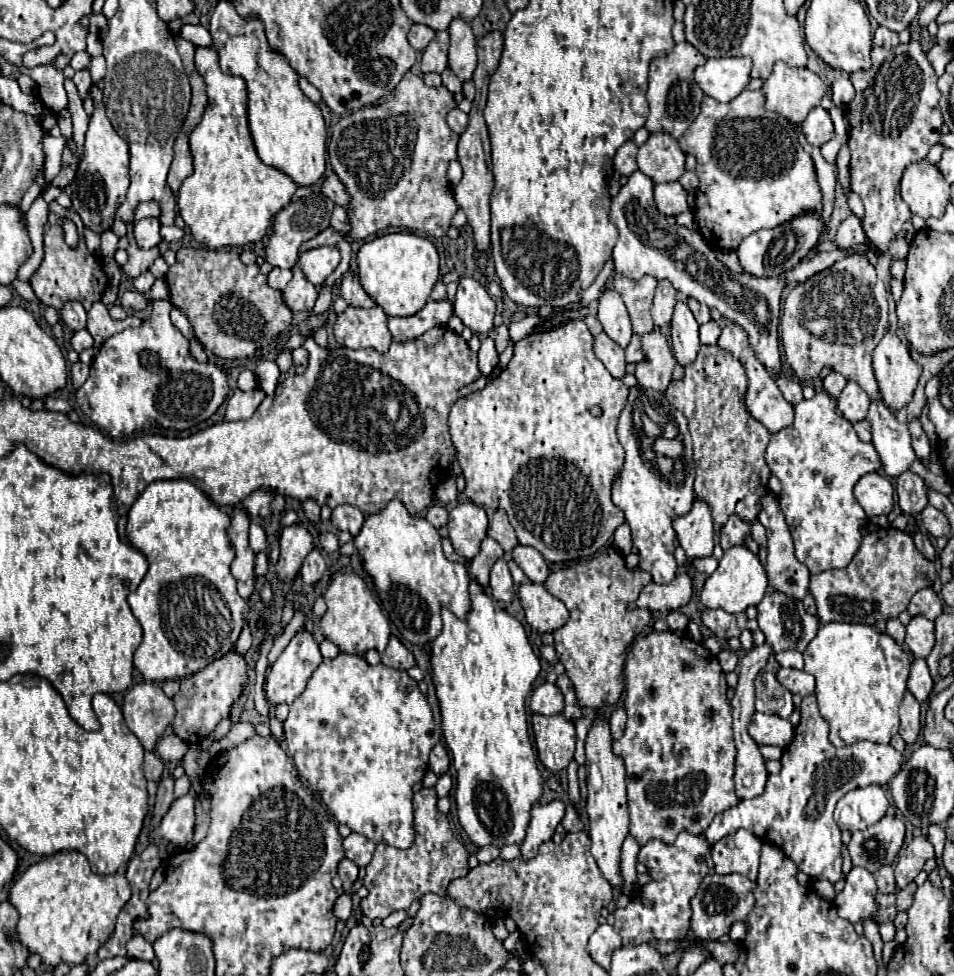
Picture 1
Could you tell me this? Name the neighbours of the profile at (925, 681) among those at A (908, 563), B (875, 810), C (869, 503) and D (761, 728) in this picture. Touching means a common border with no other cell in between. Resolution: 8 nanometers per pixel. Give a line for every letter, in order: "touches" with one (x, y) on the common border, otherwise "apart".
A: apart
B: apart
C: apart
D: apart

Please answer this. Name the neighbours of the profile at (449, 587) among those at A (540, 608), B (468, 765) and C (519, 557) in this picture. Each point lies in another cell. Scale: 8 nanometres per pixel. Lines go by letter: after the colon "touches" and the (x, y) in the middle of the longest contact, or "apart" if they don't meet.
A: apart
B: touches (453, 613)
C: apart

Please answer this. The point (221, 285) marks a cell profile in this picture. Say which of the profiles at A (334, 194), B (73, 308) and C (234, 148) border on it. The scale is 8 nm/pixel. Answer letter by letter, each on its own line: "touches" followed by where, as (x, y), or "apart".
A: apart
B: apart
C: touches (220, 248)

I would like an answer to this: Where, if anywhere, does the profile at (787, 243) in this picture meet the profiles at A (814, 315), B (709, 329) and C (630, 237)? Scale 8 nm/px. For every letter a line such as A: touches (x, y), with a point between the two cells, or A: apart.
A: apart
B: apart
C: touches (773, 276)

